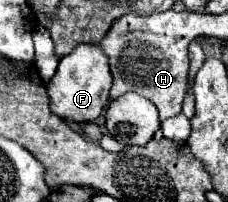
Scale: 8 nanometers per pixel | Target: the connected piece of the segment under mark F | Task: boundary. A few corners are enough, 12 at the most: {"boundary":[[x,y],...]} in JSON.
{"boundary":[[80,44],[46,84],[50,110],[92,122],[108,104],[102,48]]}

